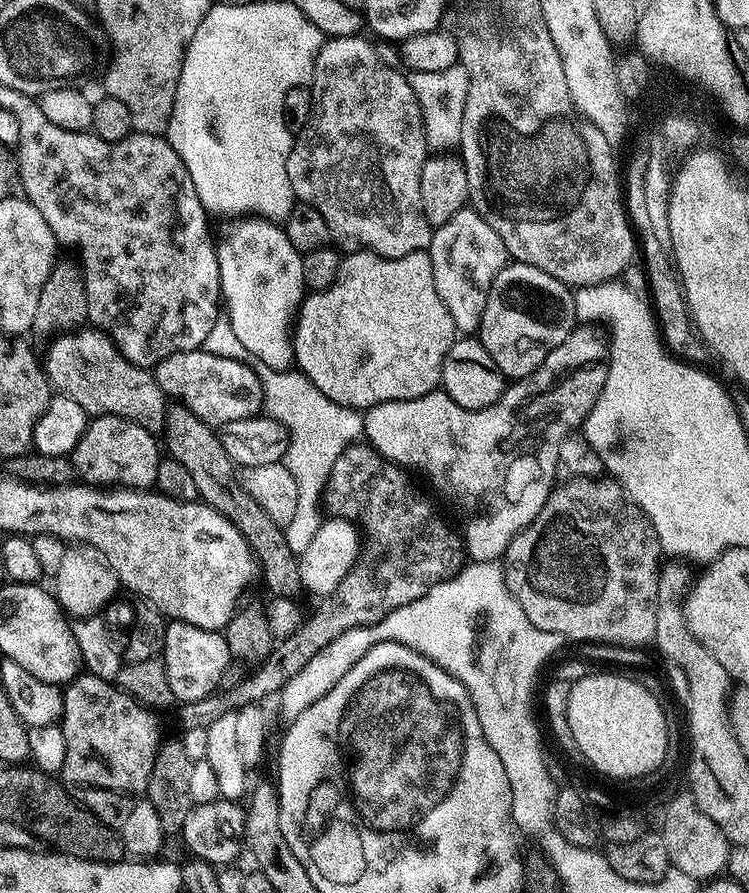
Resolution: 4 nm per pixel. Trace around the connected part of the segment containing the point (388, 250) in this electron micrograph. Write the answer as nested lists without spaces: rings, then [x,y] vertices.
[[[363,35],[355,36],[334,36],[325,39],[324,45],[320,48],[322,59],[318,64],[318,71],[314,76],[314,84],[316,86],[311,89],[311,108],[306,119],[303,121],[304,129],[298,132],[295,137],[292,153],[288,159],[288,173],[290,174],[290,182],[294,186],[294,194],[297,201],[301,204],[308,204],[314,210],[318,210],[318,214],[322,214],[322,218],[326,222],[329,233],[333,237],[336,236],[346,243],[352,244],[348,246],[363,246],[369,252],[377,252],[379,256],[386,259],[402,258],[411,252],[423,252],[431,245],[434,235],[434,226],[426,218],[424,207],[422,206],[422,190],[420,183],[422,182],[422,166],[430,155],[428,146],[428,135],[424,129],[424,119],[422,118],[422,110],[418,106],[418,98],[414,94],[414,90],[410,86],[407,75],[396,68],[391,68],[382,57],[376,53],[376,48],[368,40],[363,40]]]

